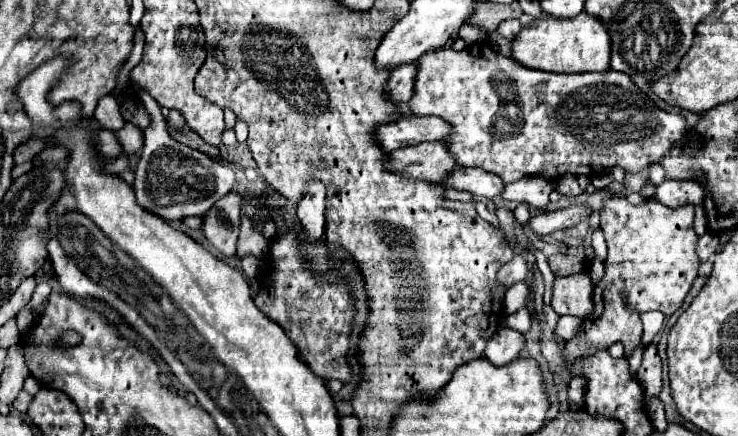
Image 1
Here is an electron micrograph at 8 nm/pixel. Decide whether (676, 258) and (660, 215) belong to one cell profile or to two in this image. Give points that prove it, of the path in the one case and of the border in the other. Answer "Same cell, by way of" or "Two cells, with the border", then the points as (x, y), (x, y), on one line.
Same cell, by way of (670, 257)

